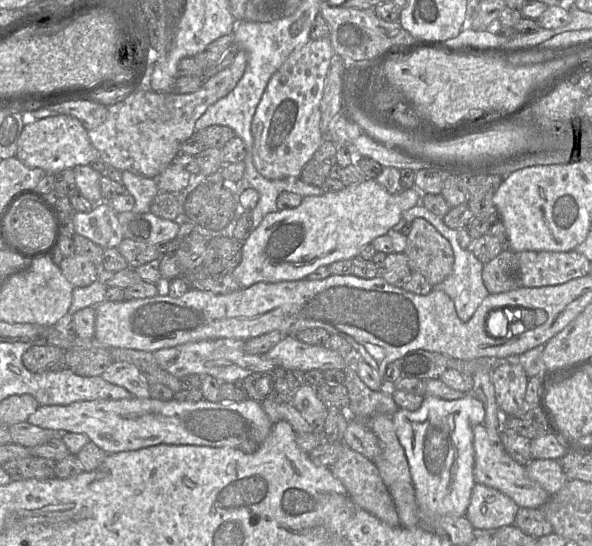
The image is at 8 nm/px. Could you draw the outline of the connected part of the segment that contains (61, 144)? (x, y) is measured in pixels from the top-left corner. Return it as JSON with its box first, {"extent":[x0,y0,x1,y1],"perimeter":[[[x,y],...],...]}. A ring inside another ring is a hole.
{"extent":[16,114,100,174],"perimeter":[[[60,114],[36,120],[24,125],[18,138],[16,157],[29,168],[41,168],[55,174],[78,165],[90,165],[100,159],[98,150],[92,145],[88,131],[75,117]]]}

